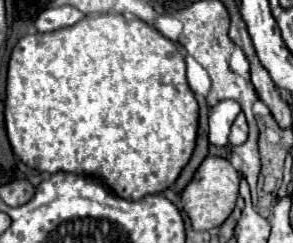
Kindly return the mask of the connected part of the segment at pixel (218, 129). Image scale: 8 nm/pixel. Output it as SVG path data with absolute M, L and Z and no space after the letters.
M219 101L209 115L209 143L217 147L229 145L229 131L241 107L235 101Z

